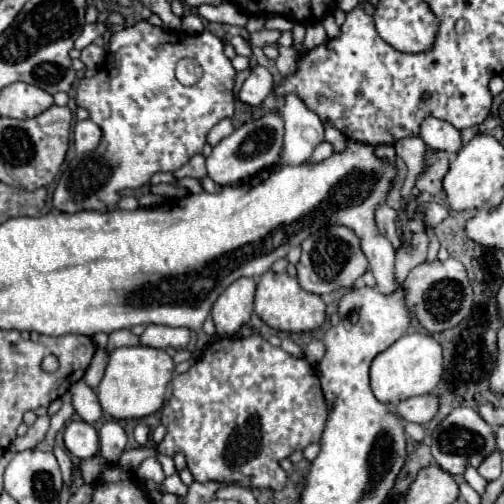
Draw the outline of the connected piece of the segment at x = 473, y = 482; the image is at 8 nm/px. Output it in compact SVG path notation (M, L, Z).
M470 466L470 468L466 470L464 478L466 478L466 482L468 482L468 484L478 492L478 494L484 494L484 488L486 488L486 484L488 484L488 482L478 474L478 470L476 470L476 468L472 468L472 466Z

